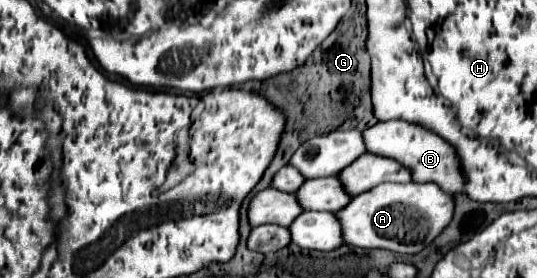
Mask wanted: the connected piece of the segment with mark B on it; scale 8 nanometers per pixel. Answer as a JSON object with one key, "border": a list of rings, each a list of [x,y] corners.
{"border":[[[405,120],[377,122],[375,126],[363,130],[363,142],[365,142],[367,152],[385,156],[385,158],[391,158],[391,160],[397,160],[399,164],[403,164],[411,172],[411,180],[415,184],[433,182],[447,194],[461,192],[461,188],[463,188],[463,172],[461,172],[455,150],[445,140],[441,140],[437,134],[429,132],[423,126],[409,124]]]}

